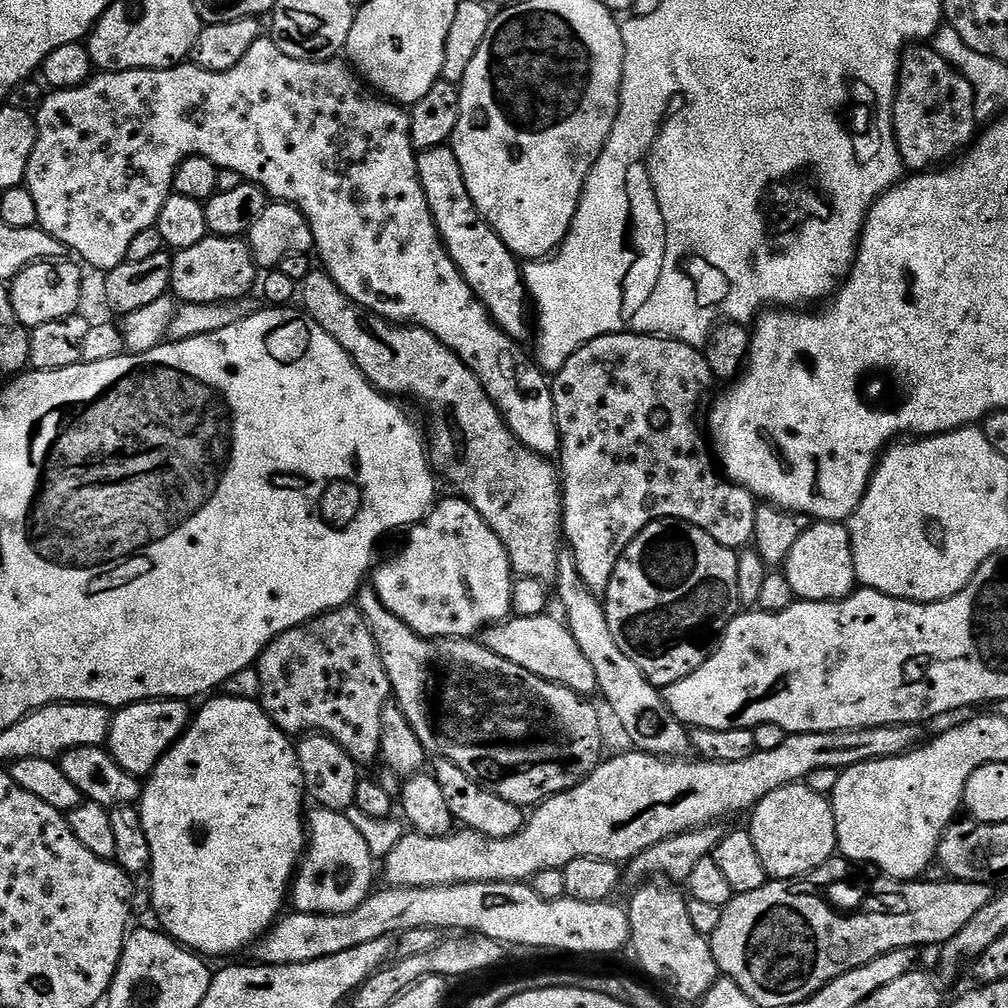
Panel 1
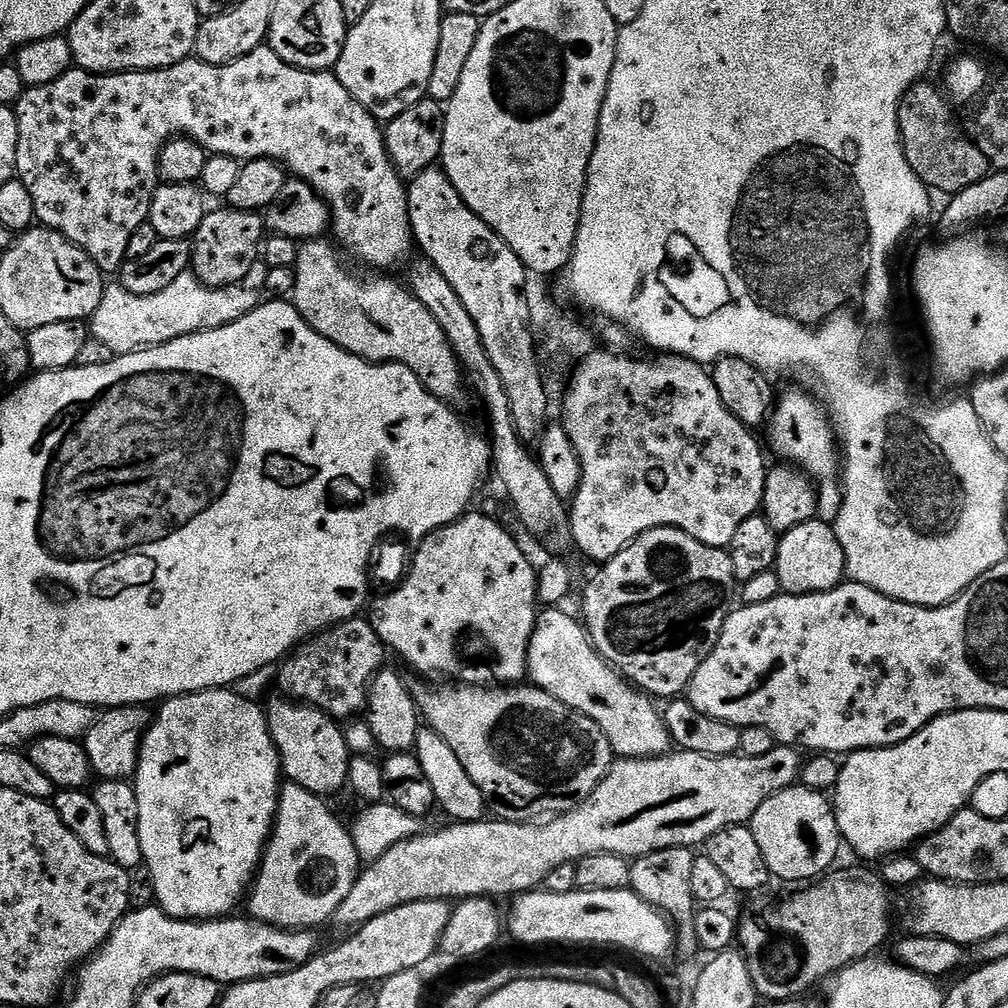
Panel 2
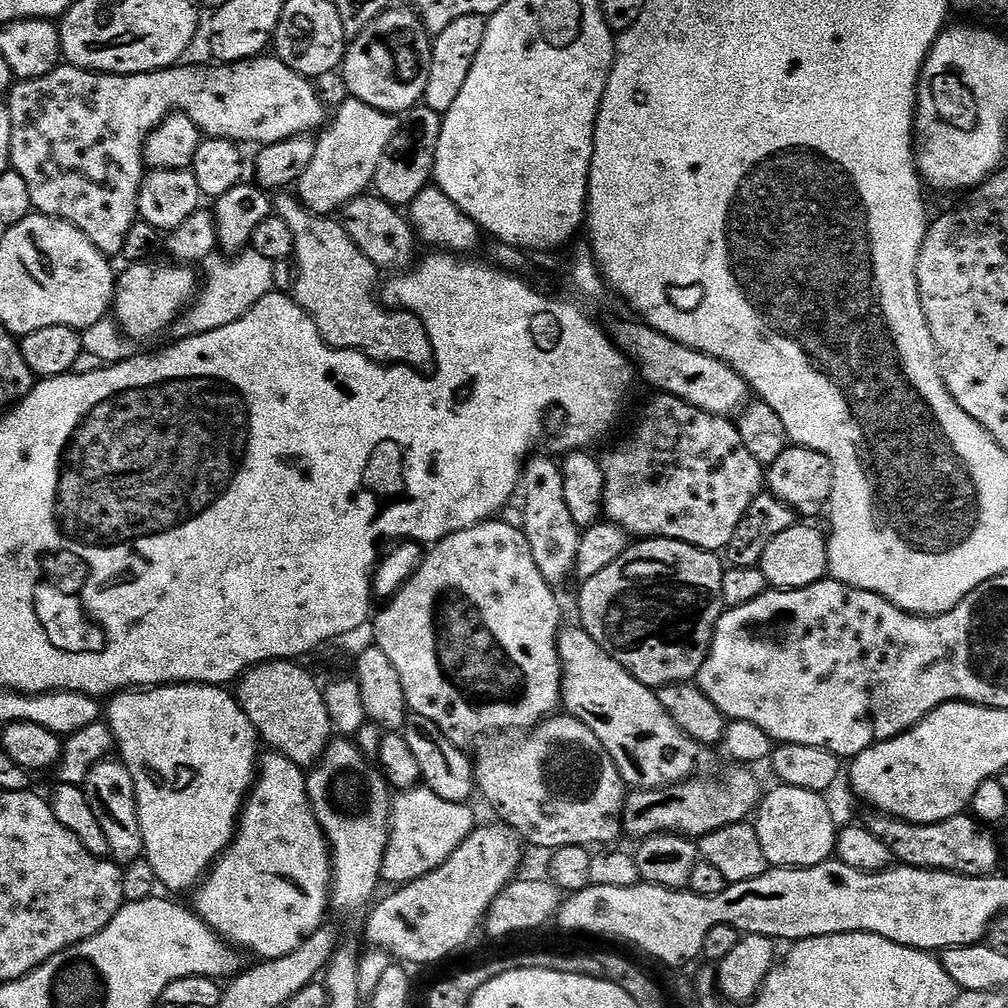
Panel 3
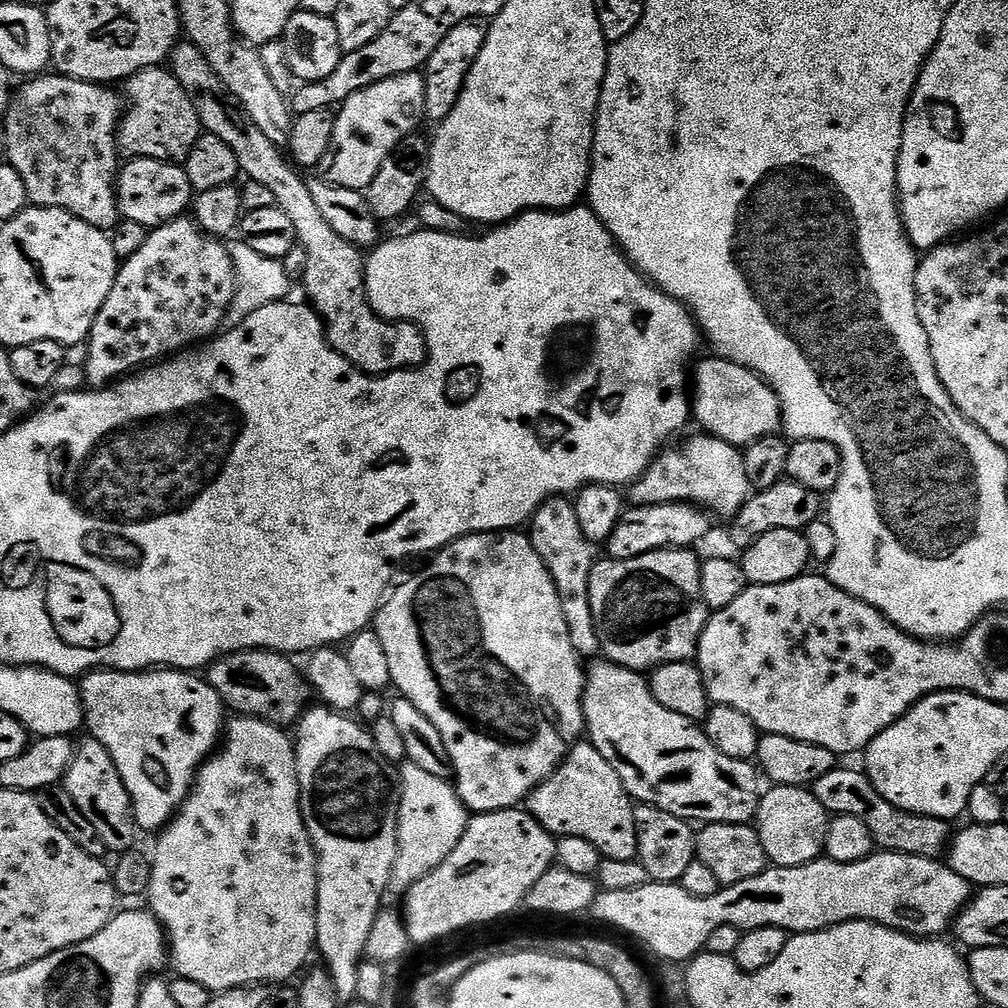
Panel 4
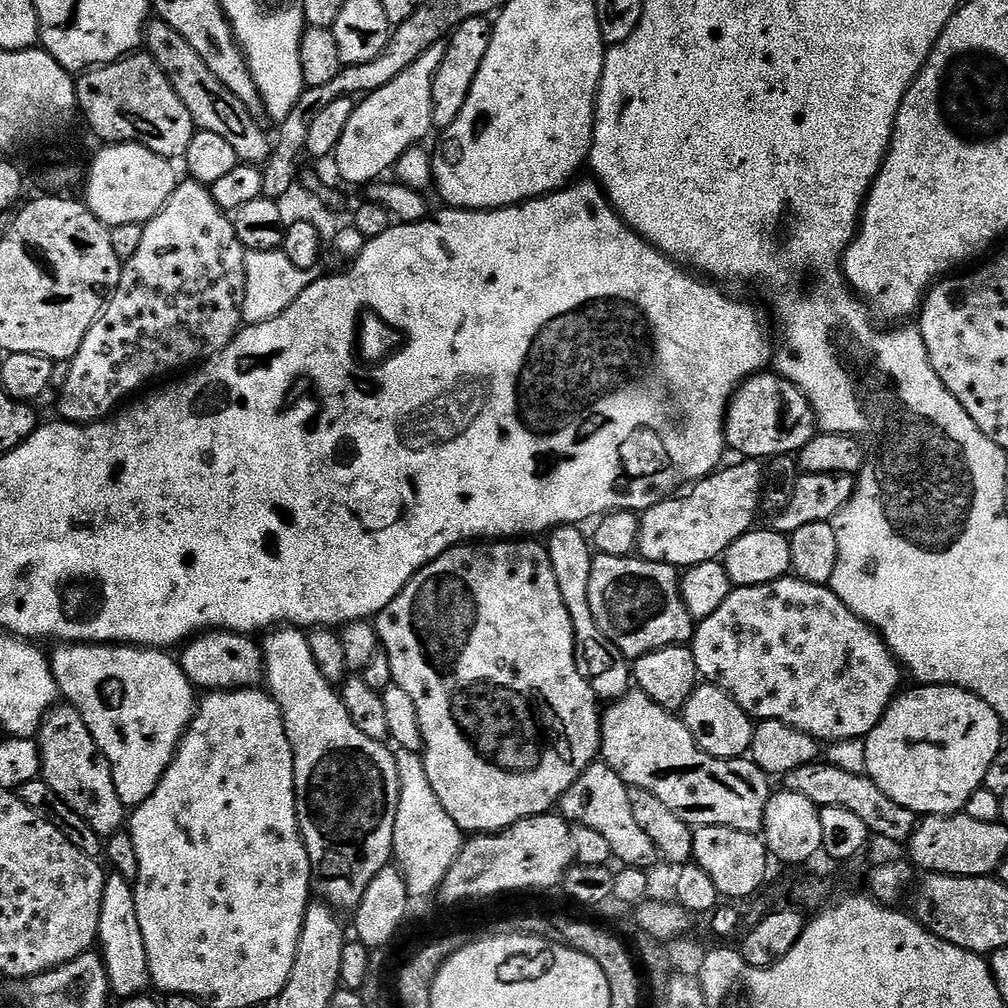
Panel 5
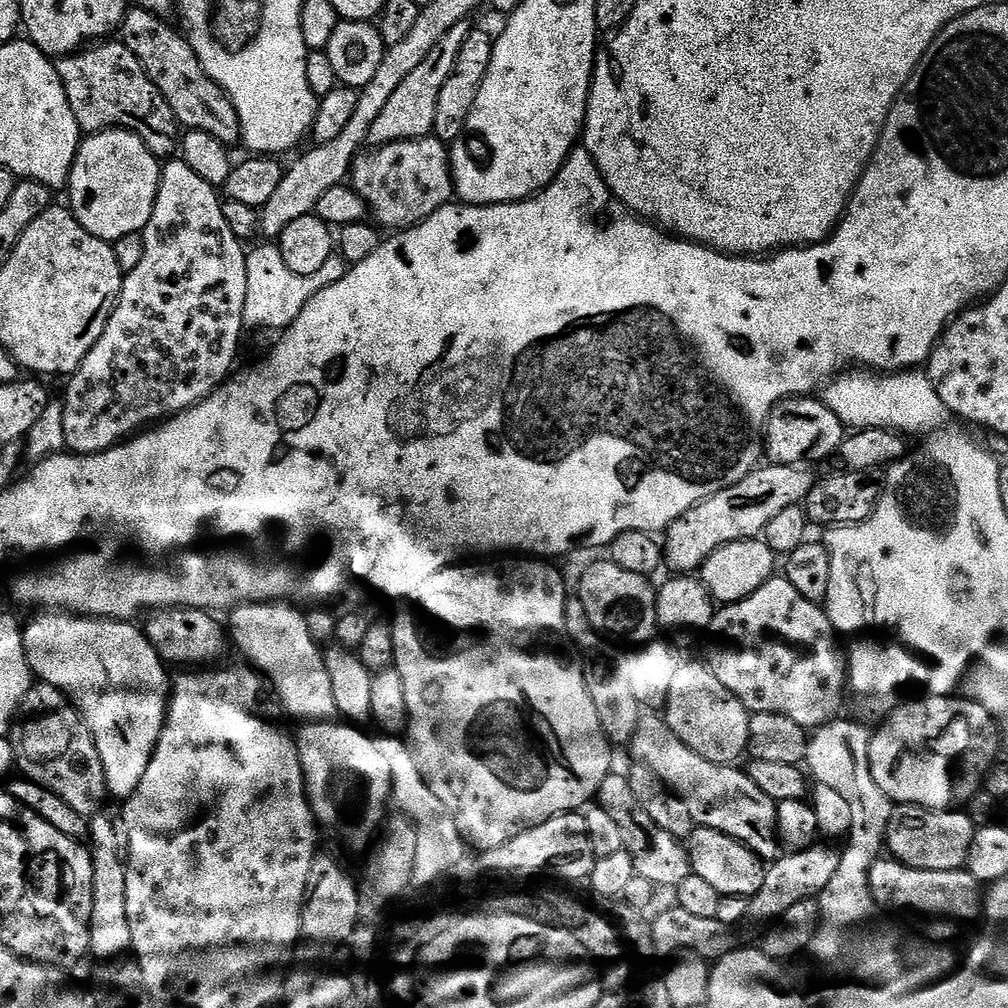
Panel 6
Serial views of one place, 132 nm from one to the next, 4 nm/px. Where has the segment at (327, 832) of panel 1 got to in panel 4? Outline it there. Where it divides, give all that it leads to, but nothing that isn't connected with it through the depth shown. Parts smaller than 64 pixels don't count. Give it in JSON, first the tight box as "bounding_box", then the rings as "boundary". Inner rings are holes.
{"bounding_box":[146,715,316,993],"boundary":[[[237,715],[227,721],[222,733],[222,743],[200,766],[196,781],[188,790],[188,797],[181,804],[176,815],[159,829],[156,853],[151,853],[150,884],[146,901],[150,911],[164,925],[170,941],[170,968],[181,980],[193,980],[208,988],[209,993],[225,992],[231,988],[260,986],[263,980],[288,982],[292,975],[314,952],[316,943],[316,851],[310,834],[304,825],[304,815],[300,809],[300,787],[296,773],[296,746],[291,735],[283,727],[257,720],[254,716]]]}

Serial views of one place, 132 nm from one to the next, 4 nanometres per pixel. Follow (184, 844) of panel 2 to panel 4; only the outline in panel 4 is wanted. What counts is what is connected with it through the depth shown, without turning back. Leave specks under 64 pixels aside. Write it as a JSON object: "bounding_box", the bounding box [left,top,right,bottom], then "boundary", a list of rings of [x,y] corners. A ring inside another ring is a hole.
{"bounding_box":[79,670,226,833],"boundary":[[[93,670],[79,681],[80,697],[84,703],[84,722],[89,732],[91,739],[102,742],[102,746],[106,746],[106,750],[110,754],[110,758],[114,762],[114,766],[118,770],[118,774],[122,778],[122,782],[126,786],[126,790],[132,799],[132,809],[134,810],[134,818],[137,825],[141,829],[144,828],[148,832],[155,833],[157,830],[164,827],[176,811],[180,809],[188,797],[188,790],[196,781],[196,774],[200,771],[201,764],[212,755],[214,749],[221,743],[222,733],[226,727],[226,705],[224,699],[216,689],[211,688],[207,679],[198,677],[188,670],[145,670],[142,672],[118,672],[115,670]]]}

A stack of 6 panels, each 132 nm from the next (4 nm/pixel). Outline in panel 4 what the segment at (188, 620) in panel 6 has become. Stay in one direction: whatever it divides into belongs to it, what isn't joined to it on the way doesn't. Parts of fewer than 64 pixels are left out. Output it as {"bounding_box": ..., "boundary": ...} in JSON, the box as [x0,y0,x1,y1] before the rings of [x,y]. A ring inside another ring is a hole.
{"bounding_box":[206,648,310,726],"boundary":[[[254,648],[247,652],[229,652],[207,669],[206,679],[216,689],[233,713],[254,716],[277,726],[292,726],[299,721],[309,707],[310,685],[305,673],[291,664],[283,652],[267,652]]]}

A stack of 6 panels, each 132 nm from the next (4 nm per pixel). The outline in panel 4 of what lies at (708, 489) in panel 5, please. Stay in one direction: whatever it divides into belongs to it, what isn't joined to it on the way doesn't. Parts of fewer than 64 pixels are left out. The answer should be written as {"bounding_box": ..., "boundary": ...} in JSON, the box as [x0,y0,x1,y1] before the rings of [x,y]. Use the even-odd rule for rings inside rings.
{"bounding_box":[606,503,712,560],"boundary":[[[690,503],[655,504],[646,508],[629,507],[606,541],[607,559],[629,560],[663,548],[691,549],[696,546],[692,544],[707,538],[708,531],[712,528],[708,519],[710,519],[709,513],[703,507]]]}

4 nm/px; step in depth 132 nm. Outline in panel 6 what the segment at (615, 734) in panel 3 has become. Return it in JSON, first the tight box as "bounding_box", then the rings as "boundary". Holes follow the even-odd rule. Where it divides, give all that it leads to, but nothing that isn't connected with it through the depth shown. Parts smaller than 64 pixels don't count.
{"bounding_box":[630,714,782,862],"boundary":[[[648,714],[637,723],[630,737],[632,760],[650,766],[654,774],[665,784],[669,792],[676,793],[688,807],[693,825],[710,830],[722,830],[750,850],[754,850],[765,862],[781,855],[782,845],[776,835],[776,801],[766,798],[758,786],[748,777],[747,771],[727,764],[706,762],[690,746],[676,737],[670,726],[656,714]]]}

